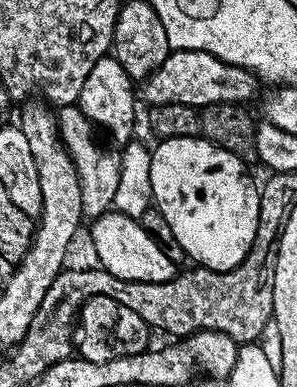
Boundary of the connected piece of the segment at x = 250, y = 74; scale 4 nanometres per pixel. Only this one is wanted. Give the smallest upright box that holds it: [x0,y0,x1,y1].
[140,50,260,108]

